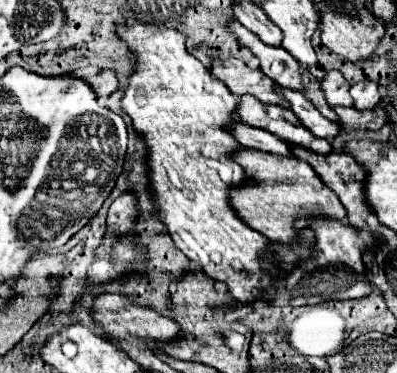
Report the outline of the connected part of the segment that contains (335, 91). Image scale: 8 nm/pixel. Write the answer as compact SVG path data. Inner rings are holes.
M329 71L323 79L321 89L323 89L329 105L341 105L341 107L353 105L353 99L349 95L349 83L339 71Z

